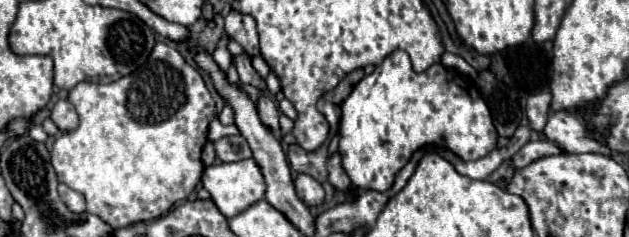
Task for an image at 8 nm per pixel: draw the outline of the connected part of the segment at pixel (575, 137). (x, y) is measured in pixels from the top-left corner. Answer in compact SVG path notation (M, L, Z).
M554 111L548 117L544 135L548 141L554 141L564 147L568 153L600 153L606 157L610 155L608 147L588 137L584 121L570 111Z

